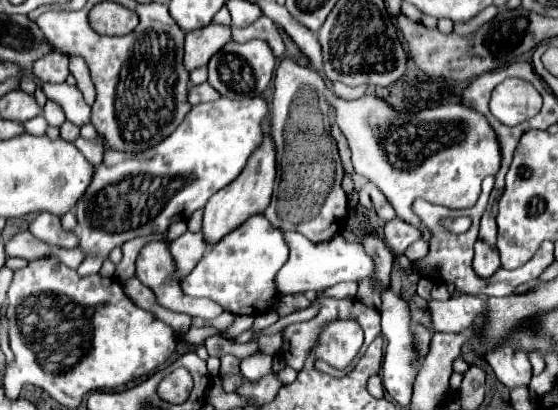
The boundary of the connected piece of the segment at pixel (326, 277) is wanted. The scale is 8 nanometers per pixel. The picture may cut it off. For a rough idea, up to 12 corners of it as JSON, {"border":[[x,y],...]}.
{"border":[[283,233],[289,261],[279,295],[323,291],[341,281],[379,283],[361,245],[335,235],[319,245]]}

